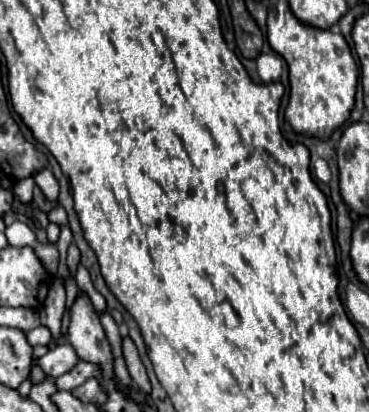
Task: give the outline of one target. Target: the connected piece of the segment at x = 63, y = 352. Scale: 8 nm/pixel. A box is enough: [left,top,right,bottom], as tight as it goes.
[40,341,78,379]

